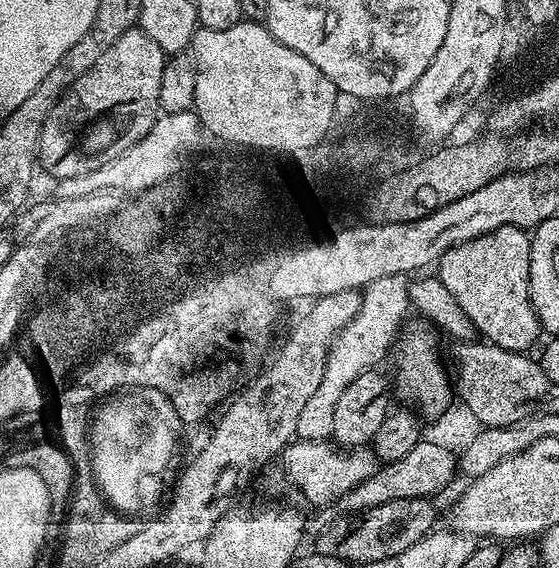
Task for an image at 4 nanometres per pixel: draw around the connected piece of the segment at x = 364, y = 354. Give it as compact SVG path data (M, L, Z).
M405 277L382 278L370 283L368 289L362 294L362 303L356 316L348 323L339 334L334 336L334 343L330 345L328 352L328 362L324 368L324 378L320 380L320 388L316 388L308 399L308 404L304 404L300 412L300 421L296 423L296 435L304 442L324 442L330 438L332 432L332 412L336 412L336 403L344 393L344 388L356 380L366 370L373 370L379 364L377 362L387 361L391 353L392 345L399 337L400 329L403 327L402 313L408 310L408 282Z

